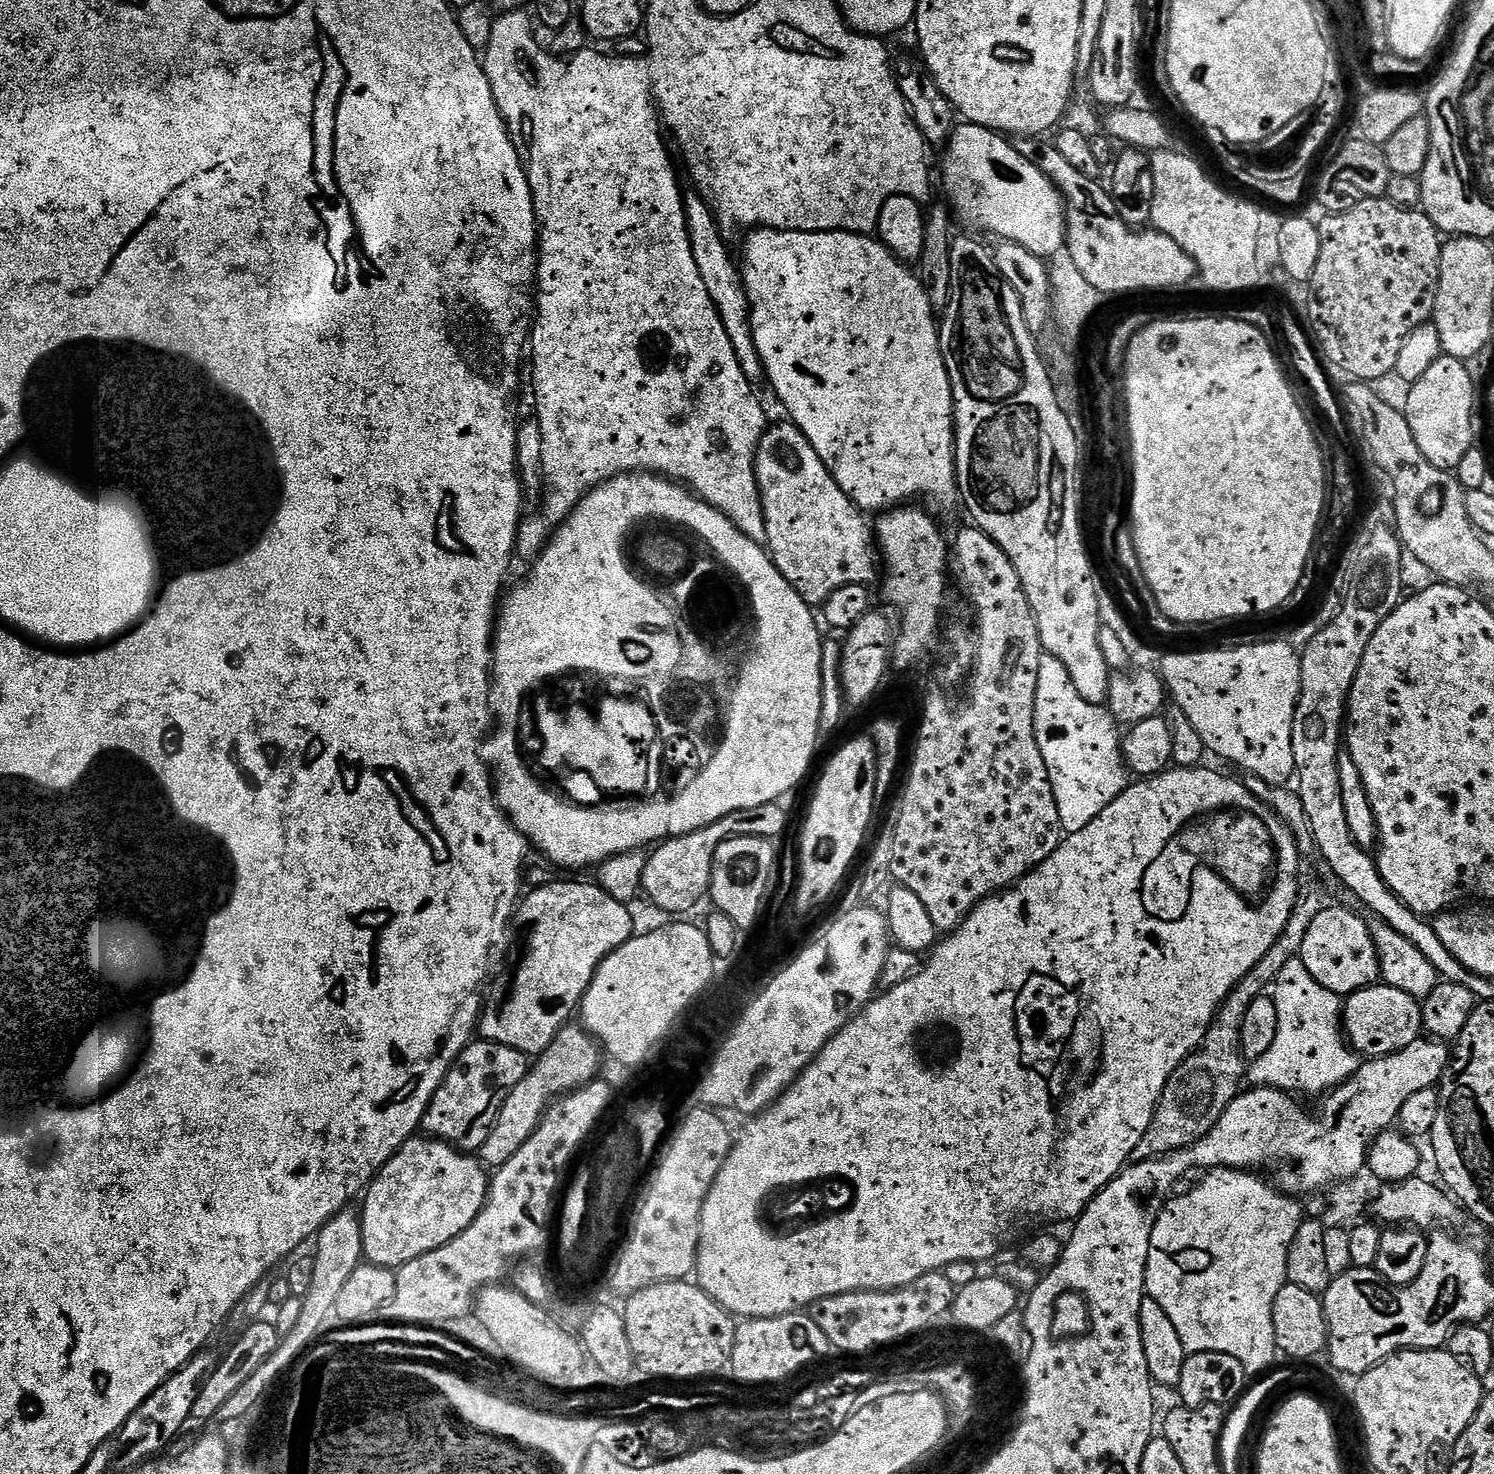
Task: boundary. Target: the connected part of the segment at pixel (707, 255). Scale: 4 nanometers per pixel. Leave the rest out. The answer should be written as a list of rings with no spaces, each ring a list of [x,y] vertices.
[[[690,190],[683,195],[683,215],[684,226],[688,231],[691,242],[691,250],[694,256],[694,262],[698,272],[704,280],[707,294],[711,298],[716,312],[722,318],[722,324],[726,329],[726,334],[730,337],[731,345],[734,346],[734,352],[738,358],[739,366],[742,372],[747,376],[749,382],[758,384],[765,379],[764,368],[761,365],[761,358],[757,353],[757,347],[754,346],[752,328],[751,328],[751,304],[748,295],[745,293],[743,275],[739,267],[732,262],[730,254],[723,240],[722,230],[712,215],[711,209],[701,198],[700,194]]]

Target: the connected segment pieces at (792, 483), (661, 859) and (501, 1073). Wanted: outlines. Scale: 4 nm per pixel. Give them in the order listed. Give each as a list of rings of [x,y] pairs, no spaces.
[[[783,422],[784,424],[773,423],[771,427],[761,436],[756,446],[756,486],[760,491],[760,501],[762,502],[762,510],[764,511],[764,525],[766,526],[766,534],[763,539],[766,541],[766,551],[772,557],[773,564],[782,575],[784,581],[797,592],[808,603],[809,606],[823,606],[836,590],[846,586],[854,586],[855,584],[871,585],[871,580],[878,576],[878,556],[874,551],[874,532],[867,524],[865,513],[856,507],[856,503],[850,498],[846,498],[846,494],[842,494],[842,490],[822,462],[818,458],[818,454],[814,450],[814,446],[810,446],[810,442],[800,433],[799,428],[791,422]]]
[[[779,803],[763,804],[745,812],[735,812],[709,828],[694,830],[685,836],[673,836],[655,849],[652,857],[647,857],[643,871],[642,892],[664,912],[688,912],[700,899],[709,895],[711,886],[712,855],[718,846],[737,836],[758,836],[775,838],[784,832],[788,816],[780,809]]]
[[[483,1038],[473,1039],[448,1067],[443,1082],[432,1095],[424,1112],[422,1128],[431,1139],[451,1144],[457,1152],[479,1153],[486,1142],[506,1098],[524,1080],[530,1067],[529,1057],[517,1048],[495,1044]]]

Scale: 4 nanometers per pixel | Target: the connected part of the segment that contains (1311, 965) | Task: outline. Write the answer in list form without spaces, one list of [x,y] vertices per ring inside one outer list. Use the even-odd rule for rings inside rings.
[[[1333,906],[1330,910],[1322,910],[1322,914],[1310,922],[1298,958],[1323,988],[1341,998],[1381,979],[1380,958],[1369,925],[1366,922],[1364,925],[1363,918],[1355,916],[1348,908]]]

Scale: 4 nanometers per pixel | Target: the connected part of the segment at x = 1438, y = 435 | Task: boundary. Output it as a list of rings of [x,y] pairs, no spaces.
[[[1442,354],[1407,391],[1408,401],[1402,404],[1402,411],[1414,434],[1414,442],[1418,442],[1418,450],[1422,450],[1434,467],[1455,470],[1474,446],[1472,411],[1476,408],[1478,386],[1466,374],[1464,361]]]

